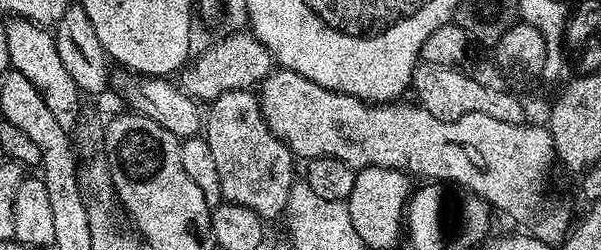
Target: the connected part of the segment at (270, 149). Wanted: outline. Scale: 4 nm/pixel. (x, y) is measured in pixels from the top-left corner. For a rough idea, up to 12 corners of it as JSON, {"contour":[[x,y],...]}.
{"contour":[[249,89],[212,102],[204,136],[223,201],[281,218],[296,158]]}

